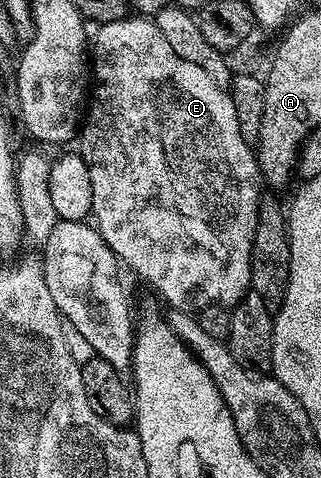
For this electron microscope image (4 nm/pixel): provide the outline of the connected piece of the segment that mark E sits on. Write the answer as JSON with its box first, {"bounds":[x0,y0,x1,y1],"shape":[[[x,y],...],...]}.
{"bounds":[76,18,260,313],"shape":[[[127,18],[124,20],[113,20],[107,24],[101,25],[97,29],[98,33],[92,36],[92,91],[88,96],[88,107],[84,112],[84,123],[80,128],[80,135],[76,140],[76,148],[80,155],[84,158],[84,162],[88,166],[88,178],[92,178],[92,213],[93,223],[96,225],[98,233],[104,238],[104,242],[113,250],[114,255],[118,257],[123,265],[126,264],[146,283],[151,284],[168,303],[171,309],[180,312],[197,313],[199,308],[208,306],[209,304],[225,304],[233,306],[246,297],[247,292],[251,291],[250,287],[250,259],[252,258],[252,240],[256,234],[256,218],[258,217],[258,198],[260,195],[260,173],[258,170],[258,158],[255,149],[244,142],[244,138],[240,138],[240,126],[236,122],[236,106],[232,106],[232,98],[227,89],[216,86],[216,82],[212,82],[212,78],[208,78],[208,74],[204,74],[204,70],[200,70],[200,66],[196,66],[196,62],[188,62],[185,58],[180,58],[180,54],[176,54],[176,50],[172,50],[172,46],[168,46],[168,42],[164,39],[164,34],[160,34],[160,30],[154,25],[153,19],[150,18]]]}

